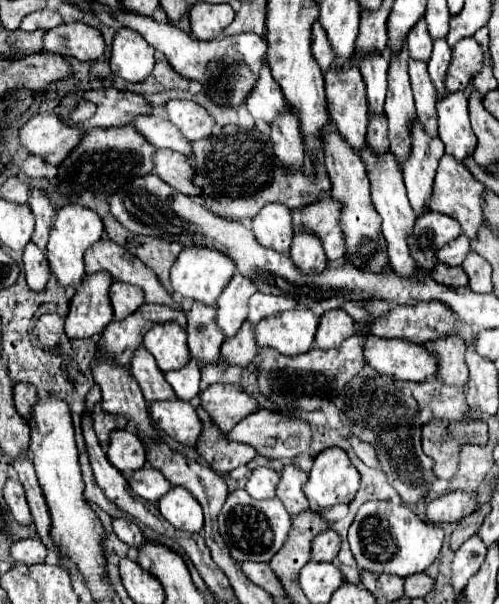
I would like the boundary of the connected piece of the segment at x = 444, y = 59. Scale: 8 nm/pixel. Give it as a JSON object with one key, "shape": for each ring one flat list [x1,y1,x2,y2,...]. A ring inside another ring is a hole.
{"shape":[[434,40,434,52,428,62,428,74,438,92,438,98,446,96,444,80,446,80,446,70,450,66,450,58,452,58,452,50,448,48,446,40]]}

